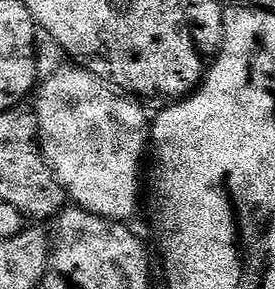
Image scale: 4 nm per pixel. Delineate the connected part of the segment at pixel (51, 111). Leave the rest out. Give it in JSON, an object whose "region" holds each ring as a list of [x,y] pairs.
{"region":[[[62,67],[48,74],[36,86],[31,109],[37,115],[37,139],[41,157],[53,172],[53,178],[64,189],[66,198],[76,208],[97,217],[105,217],[109,221],[128,222],[128,217],[137,209],[137,192],[143,189],[141,160],[144,157],[146,160],[147,146],[151,141],[150,118],[145,118],[144,111],[137,106],[140,104],[132,96],[87,69],[72,68]]]}

